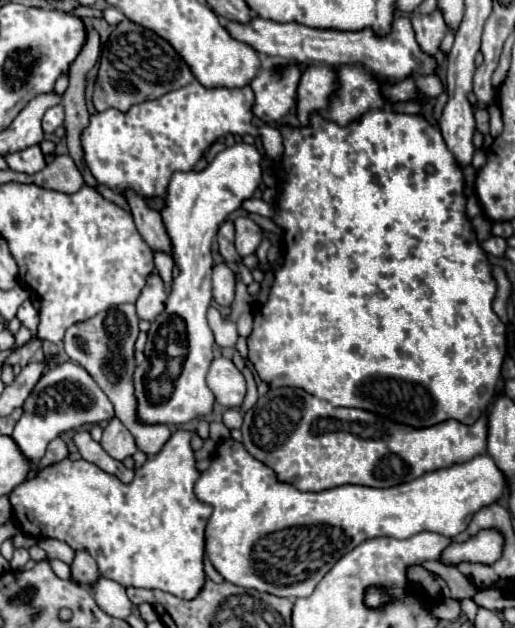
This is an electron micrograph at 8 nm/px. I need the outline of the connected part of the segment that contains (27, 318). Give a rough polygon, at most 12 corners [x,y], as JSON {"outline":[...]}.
{"outline":[[31,301],[19,307],[17,319],[35,337],[39,313]]}

